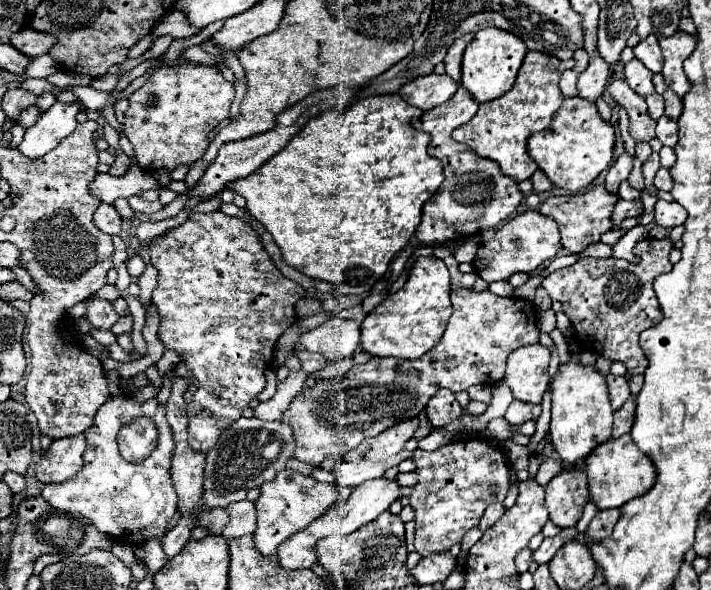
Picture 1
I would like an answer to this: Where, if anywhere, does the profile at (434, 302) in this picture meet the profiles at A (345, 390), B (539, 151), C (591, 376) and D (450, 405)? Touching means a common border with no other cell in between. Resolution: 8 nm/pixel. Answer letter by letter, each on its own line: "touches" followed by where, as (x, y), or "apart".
A: touches (433, 346)
B: apart
C: apart
D: apart

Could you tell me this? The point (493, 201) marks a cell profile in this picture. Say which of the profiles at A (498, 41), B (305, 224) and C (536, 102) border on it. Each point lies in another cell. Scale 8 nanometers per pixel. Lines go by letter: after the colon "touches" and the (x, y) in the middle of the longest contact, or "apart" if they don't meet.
A: touches (470, 93)
B: touches (430, 156)
C: touches (476, 152)

